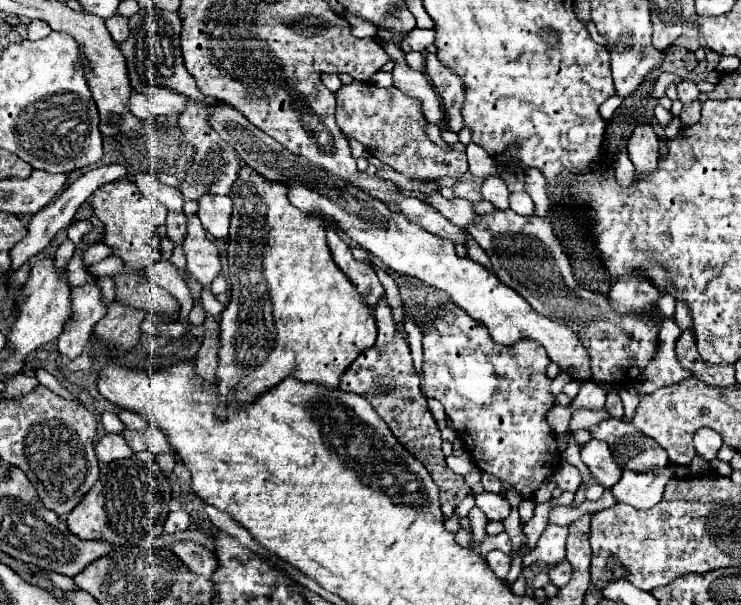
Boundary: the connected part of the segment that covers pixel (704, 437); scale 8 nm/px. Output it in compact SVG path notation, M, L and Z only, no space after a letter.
M702 428L702 430L696 432L696 436L694 436L696 454L702 456L706 462L710 462L712 458L716 458L720 446L722 446L720 434L718 434L718 432L712 432L712 430L708 430L708 428Z

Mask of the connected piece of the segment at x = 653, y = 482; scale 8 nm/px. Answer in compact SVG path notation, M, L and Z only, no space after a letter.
M668 464L666 468L656 468L654 472L624 470L620 482L612 488L612 492L618 502L630 504L638 510L648 510L658 500L662 500L664 488L668 480L672 480L674 476L676 476L676 464Z

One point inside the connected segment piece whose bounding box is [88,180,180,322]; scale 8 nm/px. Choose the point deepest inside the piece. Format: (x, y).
(130, 218)

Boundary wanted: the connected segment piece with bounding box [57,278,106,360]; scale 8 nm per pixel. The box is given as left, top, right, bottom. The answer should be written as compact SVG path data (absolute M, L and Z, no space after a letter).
M92 278L86 286L72 290L72 316L57 339L59 352L68 360L76 360L90 344L92 328L106 312L100 300L100 288Z

